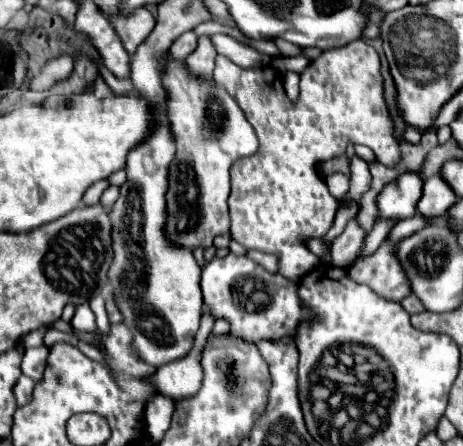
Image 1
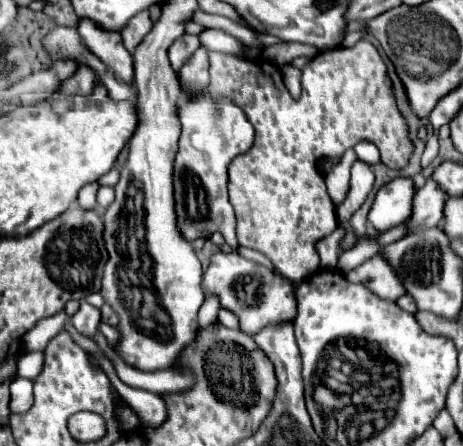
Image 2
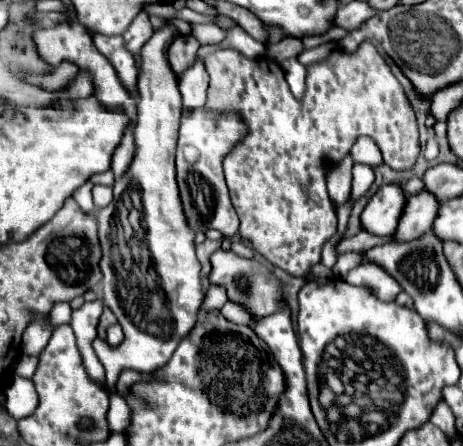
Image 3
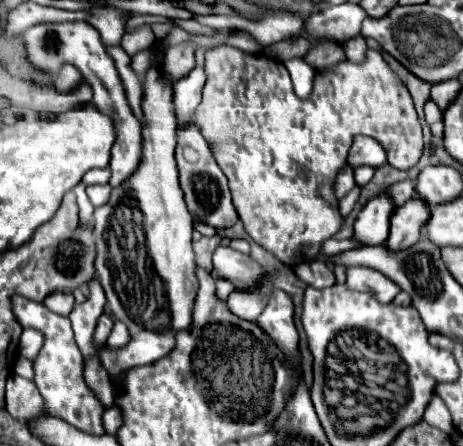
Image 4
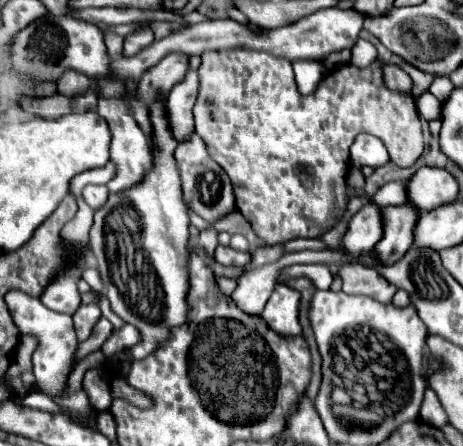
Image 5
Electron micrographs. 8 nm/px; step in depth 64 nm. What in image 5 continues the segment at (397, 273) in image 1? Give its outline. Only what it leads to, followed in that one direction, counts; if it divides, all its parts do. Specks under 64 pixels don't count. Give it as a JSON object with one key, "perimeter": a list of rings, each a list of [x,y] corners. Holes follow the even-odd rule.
{"perimeter":[[[344,264],[340,266],[340,278],[342,278],[342,292],[348,292],[352,296],[372,296],[378,302],[392,302],[394,292],[398,290],[394,284],[384,280],[374,268],[360,266],[360,264]]]}

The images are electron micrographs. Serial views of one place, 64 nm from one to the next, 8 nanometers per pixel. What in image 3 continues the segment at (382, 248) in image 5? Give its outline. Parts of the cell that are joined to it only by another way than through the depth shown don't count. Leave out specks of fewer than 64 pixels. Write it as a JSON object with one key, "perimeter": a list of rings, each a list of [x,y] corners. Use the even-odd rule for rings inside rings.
{"perimeter":[[[422,190],[410,196],[400,216],[400,224],[394,232],[394,240],[404,242],[420,238],[432,226],[436,212],[438,212],[438,200],[430,192]]]}

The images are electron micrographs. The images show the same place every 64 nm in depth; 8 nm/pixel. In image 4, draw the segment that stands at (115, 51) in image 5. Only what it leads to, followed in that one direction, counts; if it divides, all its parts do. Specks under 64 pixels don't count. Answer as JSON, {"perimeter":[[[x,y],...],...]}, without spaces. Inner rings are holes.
{"perimeter":[[[94,8],[90,24],[100,32],[102,42],[106,46],[120,46],[120,40],[124,36],[124,20],[122,10],[118,8]]]}

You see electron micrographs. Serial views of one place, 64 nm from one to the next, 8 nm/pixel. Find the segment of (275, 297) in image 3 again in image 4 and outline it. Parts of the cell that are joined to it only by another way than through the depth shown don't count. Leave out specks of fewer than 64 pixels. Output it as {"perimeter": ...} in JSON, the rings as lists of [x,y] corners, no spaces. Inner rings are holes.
{"perimeter":[[[218,246],[214,252],[214,278],[228,278],[236,288],[248,288],[264,274],[262,266],[248,254],[236,252],[230,246]]]}

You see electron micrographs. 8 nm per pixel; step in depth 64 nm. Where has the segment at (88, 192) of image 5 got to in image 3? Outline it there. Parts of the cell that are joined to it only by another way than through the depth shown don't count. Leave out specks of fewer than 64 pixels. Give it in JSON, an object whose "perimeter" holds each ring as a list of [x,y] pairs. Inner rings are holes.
{"perimeter":[[[94,186],[92,198],[94,198],[94,204],[96,204],[98,208],[108,206],[108,204],[112,202],[112,188],[110,188],[110,186]]]}

